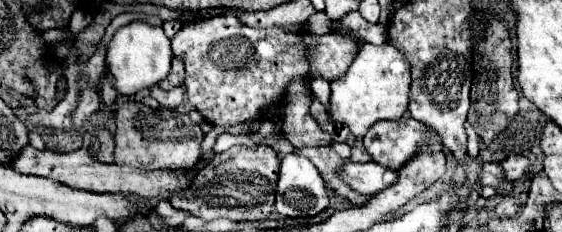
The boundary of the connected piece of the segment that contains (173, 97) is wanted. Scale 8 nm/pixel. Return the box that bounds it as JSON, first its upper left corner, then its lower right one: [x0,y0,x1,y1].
[150,85,184,109]

